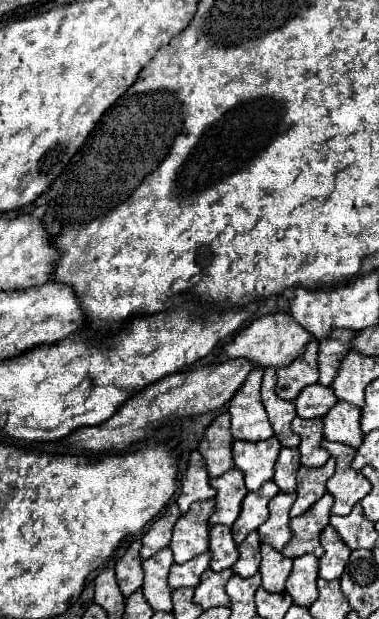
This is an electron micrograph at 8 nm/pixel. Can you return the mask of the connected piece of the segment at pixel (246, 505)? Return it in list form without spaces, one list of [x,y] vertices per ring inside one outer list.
[[[272,480],[264,482],[262,488],[256,492],[248,492],[242,500],[242,510],[238,520],[232,524],[232,536],[236,544],[242,544],[244,538],[258,530],[268,520],[268,502],[278,494],[280,490]]]

